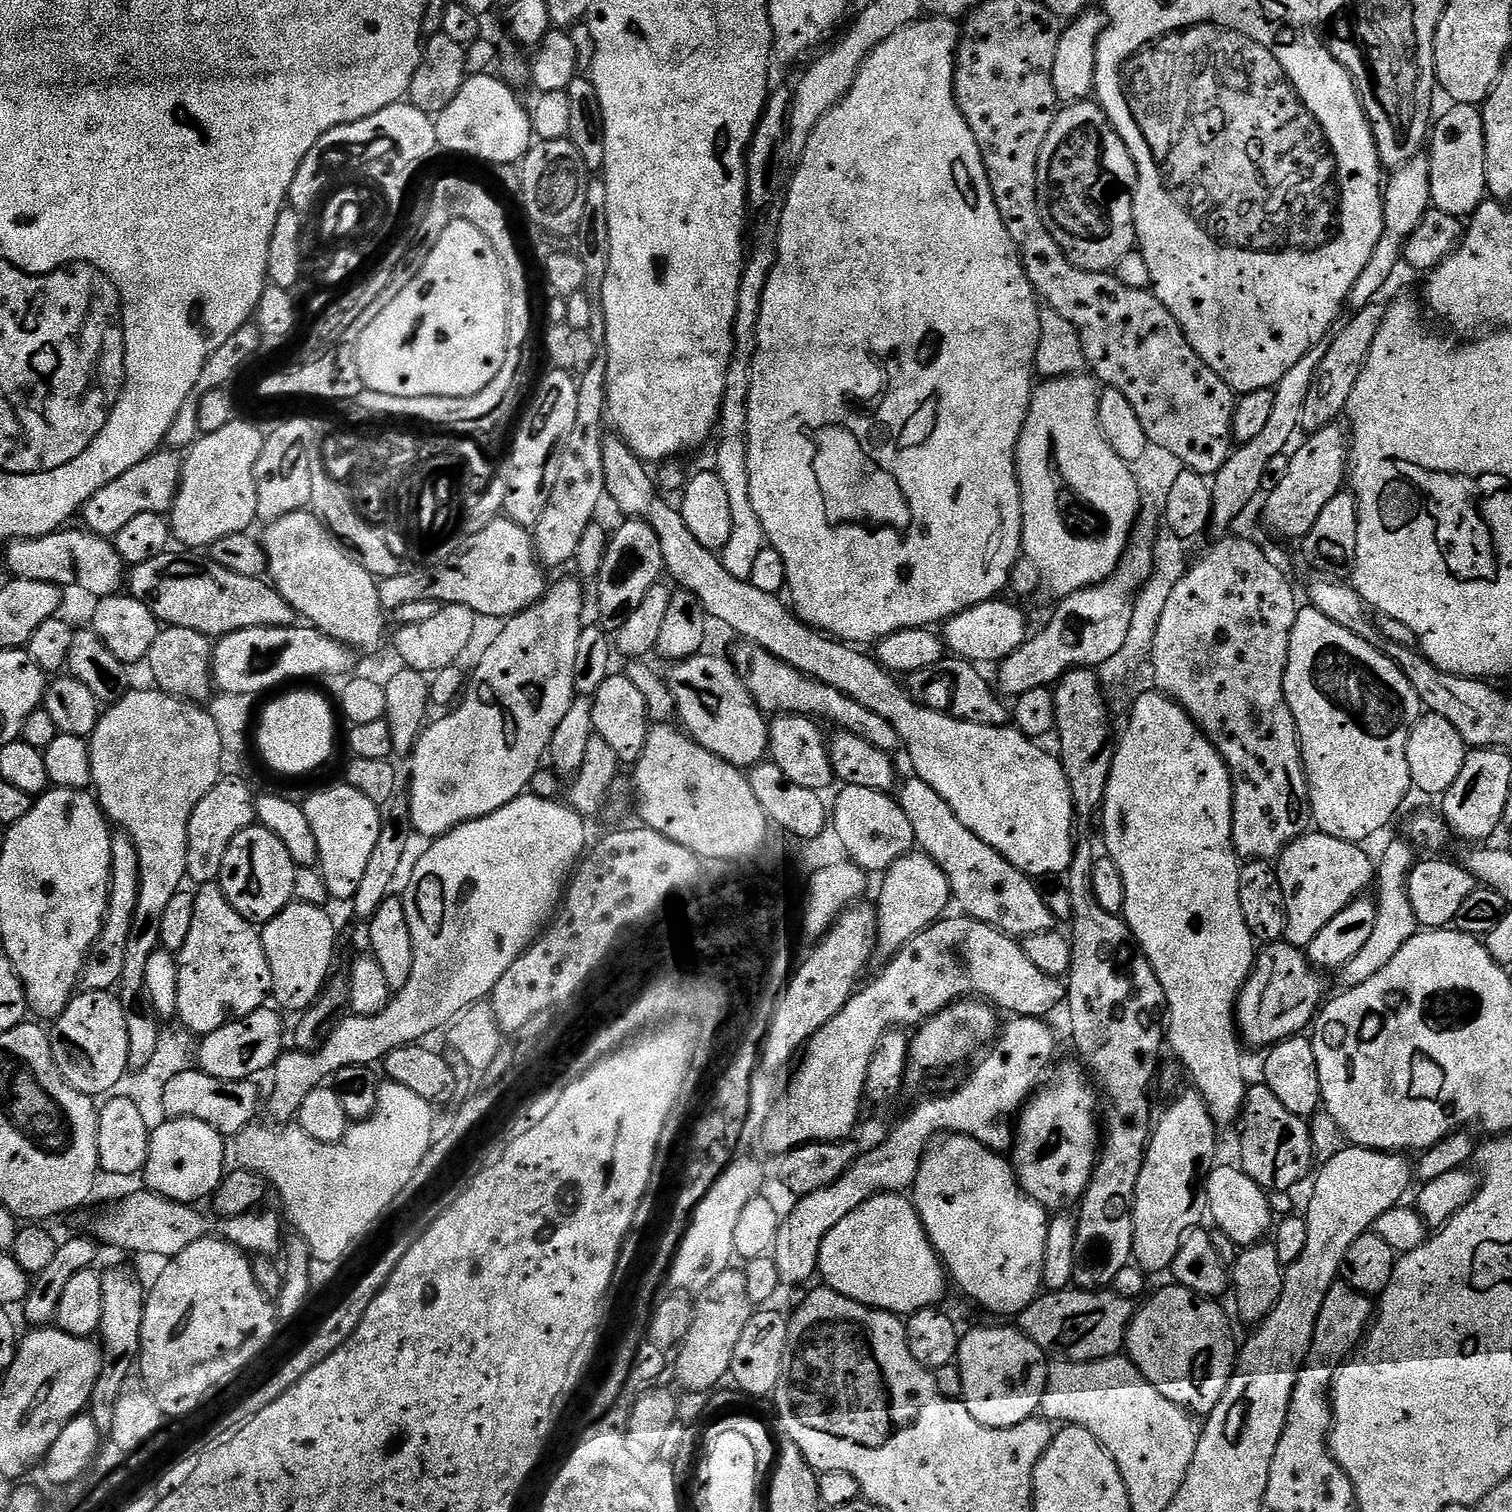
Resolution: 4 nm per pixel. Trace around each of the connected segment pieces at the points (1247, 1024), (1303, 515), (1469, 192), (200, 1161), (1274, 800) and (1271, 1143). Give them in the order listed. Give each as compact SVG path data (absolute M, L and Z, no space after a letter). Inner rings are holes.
M1277 942L1274 944L1265 944L1256 953L1256 965L1252 968L1252 973L1248 976L1248 981L1245 982L1243 990L1240 992L1240 996L1236 999L1236 1026L1239 1035L1242 1037L1243 1043L1248 1044L1252 1048L1264 1048L1263 1050L1271 1049L1274 1044L1281 1044L1284 1040L1289 1040L1292 1036L1299 1036L1305 1031L1304 1027L1311 1025L1315 1021L1322 1005L1325 1003L1326 995L1324 996L1324 980L1320 976L1319 971L1314 970L1314 965L1307 955L1301 949L1296 948L1293 944L1287 942Z
M1339 423L1327 424L1319 431L1311 433L1308 441L1288 456L1290 470L1286 470L1286 478L1278 482L1272 492L1267 493L1268 505L1264 508L1265 520L1280 534L1299 541L1307 537L1309 530L1318 522L1318 514L1330 498L1337 496L1346 484L1346 473L1350 459L1350 436L1340 429Z
M1452 104L1444 113L1439 113L1434 127L1430 132L1430 147L1426 152L1430 162L1430 194L1432 208L1442 210L1446 214L1457 218L1471 217L1477 212L1488 196L1486 182L1486 138L1484 137L1484 123L1480 108L1474 104Z
M171 1118L151 1129L148 1137L148 1157L142 1173L147 1191L157 1192L162 1198L179 1204L199 1205L199 1200L207 1201L223 1182L225 1137L214 1126L198 1122L194 1118Z
M1225 535L1196 565L1194 563L1178 582L1167 599L1166 608L1158 621L1157 633L1154 636L1151 670L1154 684L1165 696L1171 696L1190 714L1192 721L1210 743L1222 754L1232 772L1232 845L1236 847L1236 855L1249 860L1275 861L1284 851L1287 844L1294 842L1299 836L1309 831L1312 824L1312 803L1308 797L1308 779L1304 773L1304 760L1300 756L1300 735L1296 732L1294 714L1290 714L1290 706L1284 693L1284 671L1290 650L1290 634L1294 630L1298 603L1296 592L1284 572L1255 544L1252 540L1243 540L1240 536Z
M1257 1082L1249 1087L1244 1099L1244 1111L1238 1121L1239 1128L1239 1167L1250 1179L1258 1182L1260 1188L1268 1192L1292 1192L1304 1179L1309 1179L1314 1161L1309 1121L1303 1116L1290 1114L1290 1110L1278 1102L1274 1090L1270 1090L1267 1084Z

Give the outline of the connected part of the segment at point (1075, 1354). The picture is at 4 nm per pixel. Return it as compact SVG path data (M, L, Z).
M1065 1290L1055 1294L1041 1294L1032 1301L1032 1307L1020 1313L1019 1327L1025 1336L1032 1337L1037 1346L1056 1358L1073 1362L1089 1360L1107 1360L1125 1347L1128 1338L1128 1327L1136 1315L1137 1305L1133 1301L1117 1296L1111 1290Z

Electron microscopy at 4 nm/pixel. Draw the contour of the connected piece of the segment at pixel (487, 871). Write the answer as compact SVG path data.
M525 794L519 796L516 800L511 800L506 806L502 806L498 810L494 810L489 816L479 816L476 820L468 820L465 824L459 824L454 830L450 830L444 836L437 836L432 841L432 845L423 859L420 859L418 866L414 869L413 877L410 878L409 888L404 900L404 909L406 910L406 922L410 926L410 938L414 942L414 970L410 974L410 982L406 982L406 986L399 989L389 999L388 1005L376 1016L358 1016L348 1014L348 1017L337 1023L335 1027L329 1031L326 1039L321 1043L320 1047L314 1052L301 1052L299 1050L285 1051L276 1063L276 1067L271 1069L272 1076L272 1093L266 1096L266 1112L273 1116L278 1123L288 1126L299 1117L302 1101L306 1099L306 1094L310 1094L310 1090L321 1087L325 1083L324 1080L331 1077L338 1070L342 1070L346 1066L376 1066L383 1061L394 1050L399 1048L407 1048L409 1044L423 1041L423 1036L428 1036L431 1032L436 1032L439 1028L447 1029L461 1014L467 1013L468 1009L479 1005L481 1002L487 1001L491 997L494 986L498 986L498 978L502 978L502 974L506 974L506 970L510 970L510 966L514 966L514 962L523 952L528 951L533 944L536 943L538 937L543 933L546 925L555 917L561 903L562 897L566 891L566 885L569 883L570 877L576 871L582 857L585 855L586 849L589 847L588 828L585 817L581 816L575 808L567 803L555 804L552 800L543 800L540 796L532 796L533 794Z

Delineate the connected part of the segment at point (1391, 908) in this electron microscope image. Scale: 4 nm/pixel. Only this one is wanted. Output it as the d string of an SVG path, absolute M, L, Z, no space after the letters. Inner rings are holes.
M1411 839L1392 840L1388 844L1388 849L1384 852L1384 857L1378 860L1378 884L1380 880L1380 897L1375 897L1376 917L1374 918L1374 930L1370 933L1366 946L1358 950L1358 954L1343 968L1339 969L1338 976L1344 983L1345 989L1354 986L1362 986L1369 978L1374 978L1374 974L1379 974L1391 960L1414 938L1418 931L1414 906L1410 906L1408 897L1408 875L1418 863L1417 849Z

